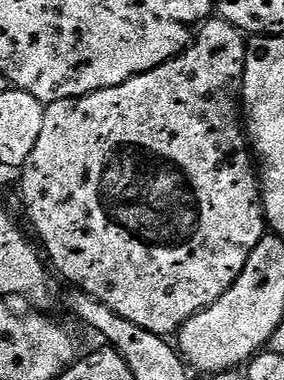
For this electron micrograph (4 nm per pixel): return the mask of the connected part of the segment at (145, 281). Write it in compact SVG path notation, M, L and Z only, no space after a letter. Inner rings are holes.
M209 18L199 25L192 43L179 56L168 60L162 66L138 74L113 88L103 88L85 96L77 96L75 100L59 100L47 105L42 118L42 135L19 173L20 196L24 199L28 220L40 238L42 248L44 243L43 251L46 256L48 251L47 259L50 264L52 259L51 267L56 267L61 278L69 280L73 289L80 289L127 322L132 322L143 330L152 331L158 336L168 338L171 337L171 332L172 335L179 333L192 316L198 315L215 300L222 298L222 294L226 294L238 274L242 274L246 258L250 258L254 246L258 246L260 239L266 235L262 184L254 167L254 156L246 139L245 125L242 123L247 49L245 33L230 22Z

